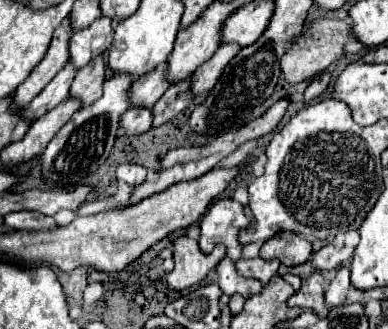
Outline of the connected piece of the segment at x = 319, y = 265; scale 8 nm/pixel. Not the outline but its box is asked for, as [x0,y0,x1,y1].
[312,244,352,272]

